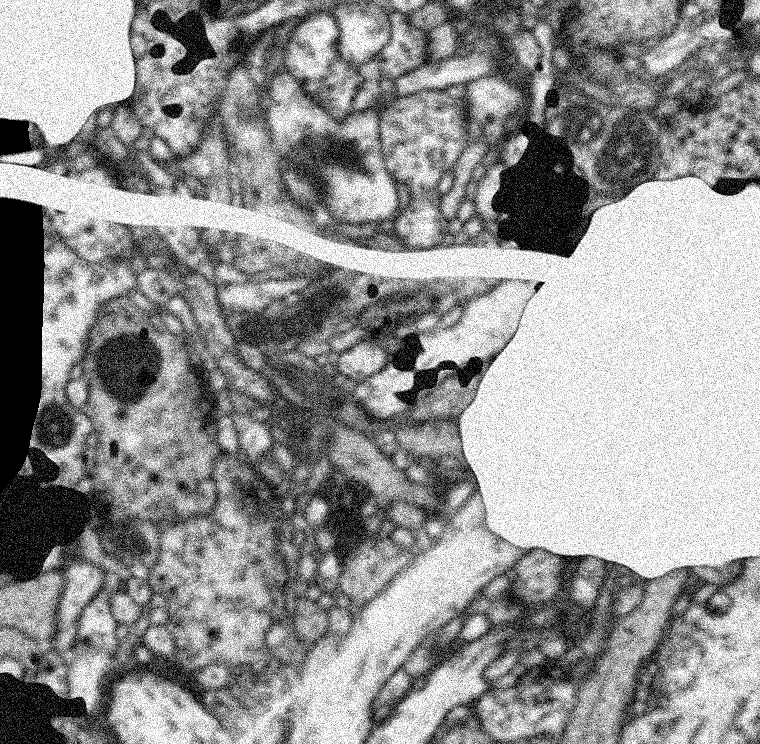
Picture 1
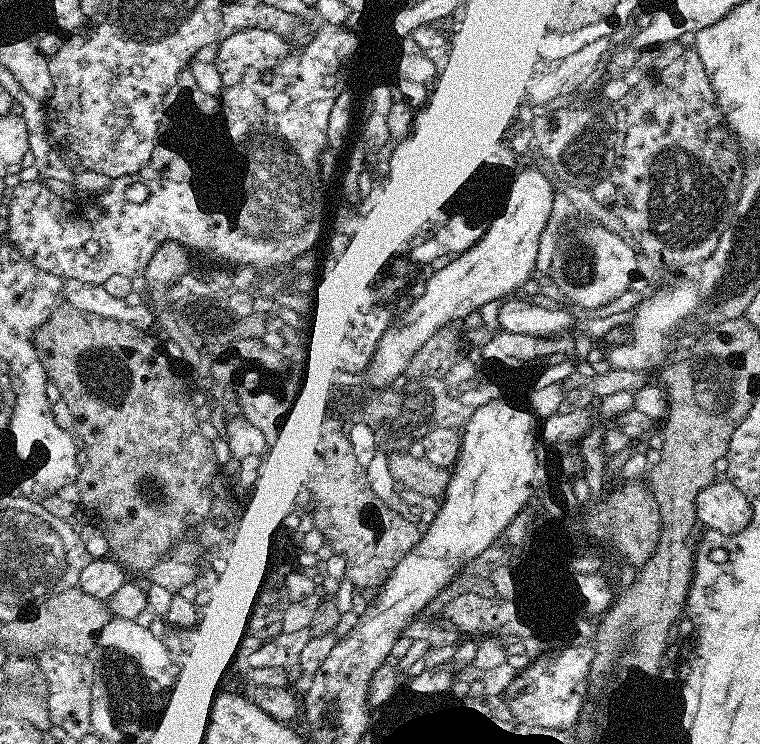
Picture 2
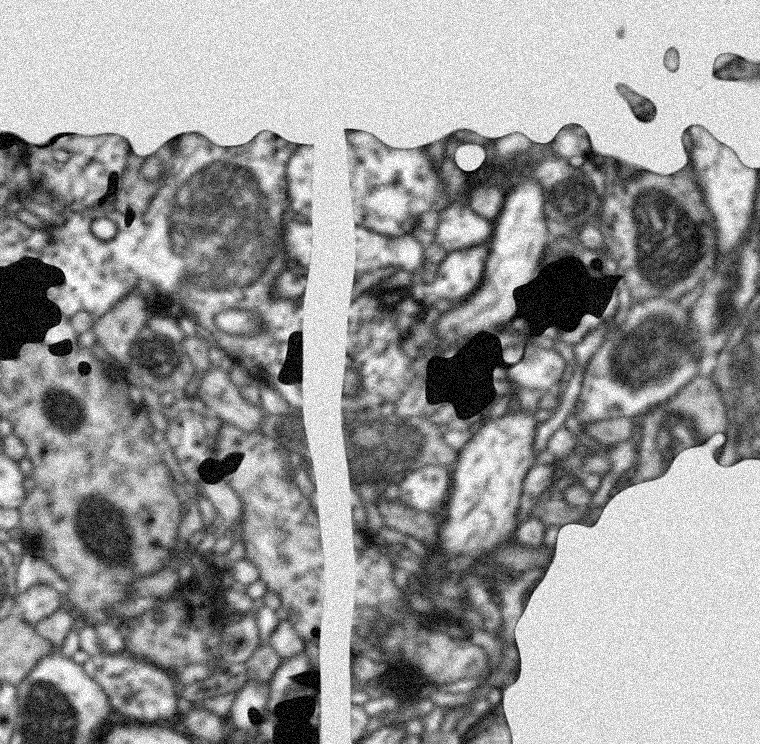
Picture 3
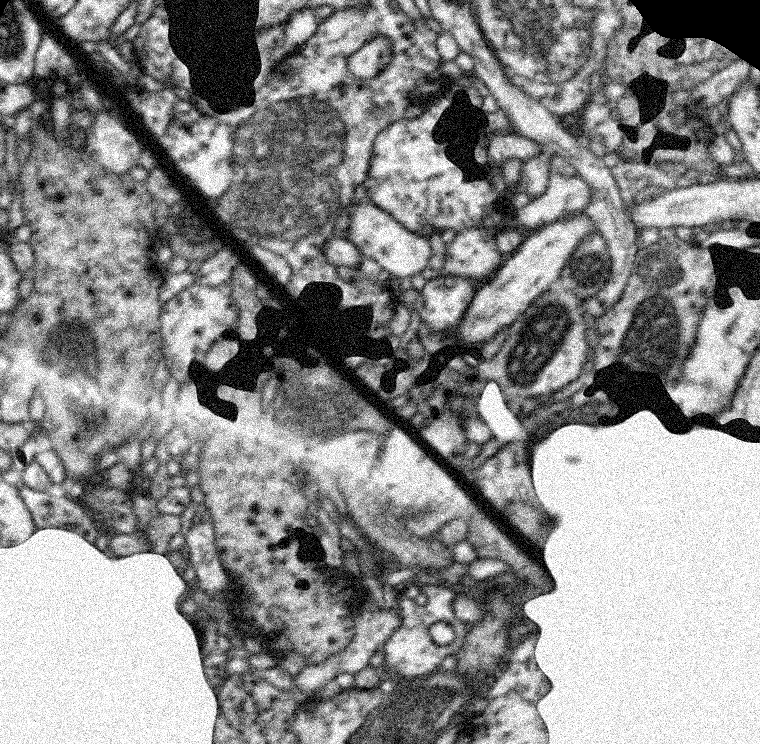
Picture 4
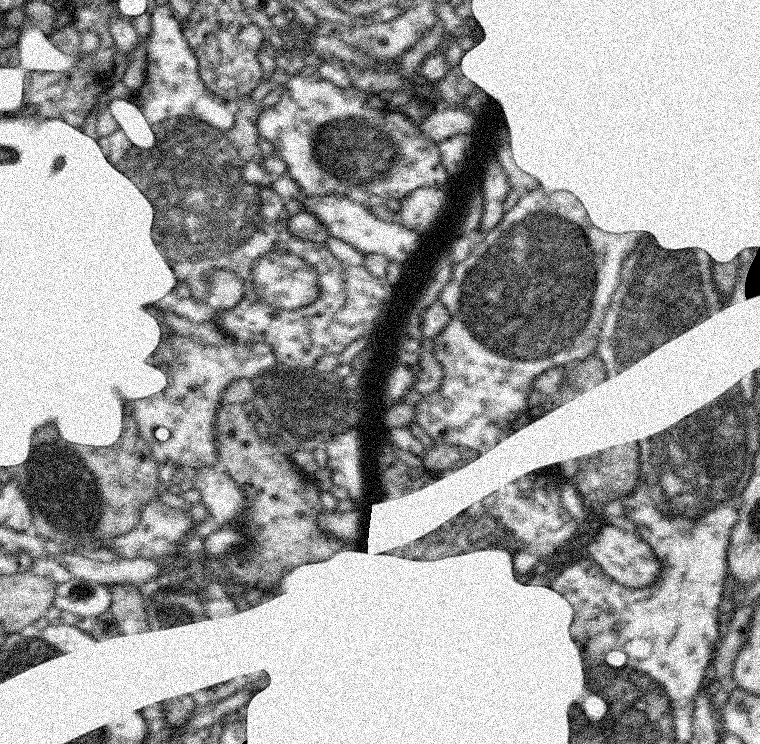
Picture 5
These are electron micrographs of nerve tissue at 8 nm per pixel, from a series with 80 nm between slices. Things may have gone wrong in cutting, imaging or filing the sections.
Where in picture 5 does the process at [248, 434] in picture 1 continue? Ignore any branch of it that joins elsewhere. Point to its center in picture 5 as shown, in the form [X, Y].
[225, 501]

